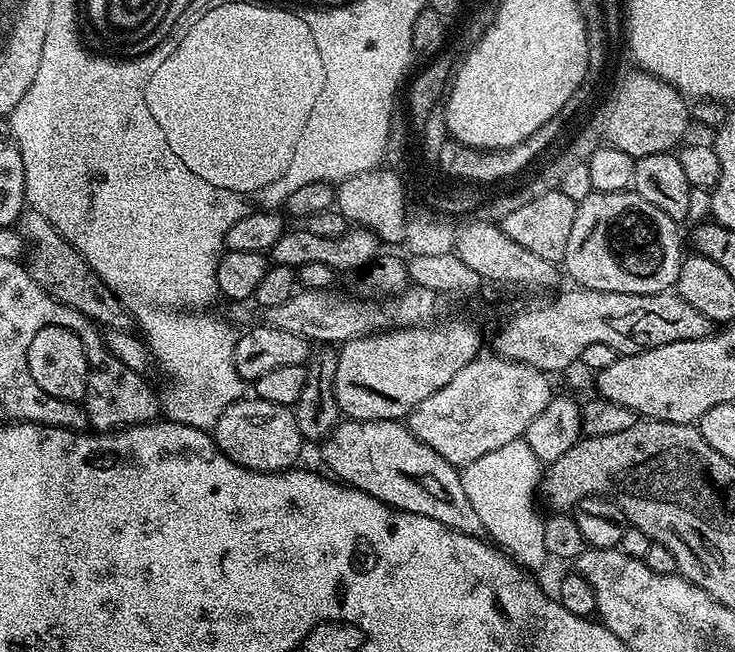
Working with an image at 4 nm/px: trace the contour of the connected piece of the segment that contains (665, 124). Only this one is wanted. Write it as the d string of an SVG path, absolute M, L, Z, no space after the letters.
M635 71L621 78L612 101L604 108L603 139L633 158L672 152L684 140L684 131L690 125L689 101L674 85L649 72Z

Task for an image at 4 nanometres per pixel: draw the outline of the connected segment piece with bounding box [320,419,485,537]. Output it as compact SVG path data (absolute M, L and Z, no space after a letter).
M344 420L336 425L334 431L325 439L322 448L322 458L325 464L341 483L347 484L378 498L392 508L403 512L422 514L423 517L434 518L451 529L458 530L467 536L483 537L484 527L474 506L466 496L462 486L461 471L453 464L446 462L436 450L431 450L414 433L409 431L407 425L396 420Z

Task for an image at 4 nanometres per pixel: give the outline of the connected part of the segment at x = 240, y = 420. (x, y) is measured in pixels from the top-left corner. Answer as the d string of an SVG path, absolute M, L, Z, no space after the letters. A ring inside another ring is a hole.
M241 398L233 404L227 404L222 410L222 418L218 418L216 423L214 439L235 464L255 472L283 472L291 469L295 465L292 463L300 456L300 447L305 447L306 444L298 430L296 413L291 407L278 406L278 402L266 402L255 398Z

